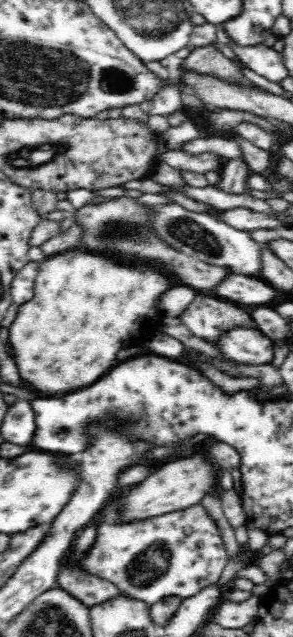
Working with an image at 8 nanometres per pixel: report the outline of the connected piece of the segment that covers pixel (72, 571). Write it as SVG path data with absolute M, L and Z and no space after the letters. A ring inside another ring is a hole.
M62 567L58 573L56 586L68 591L88 608L126 596L113 583L89 575L79 567Z

